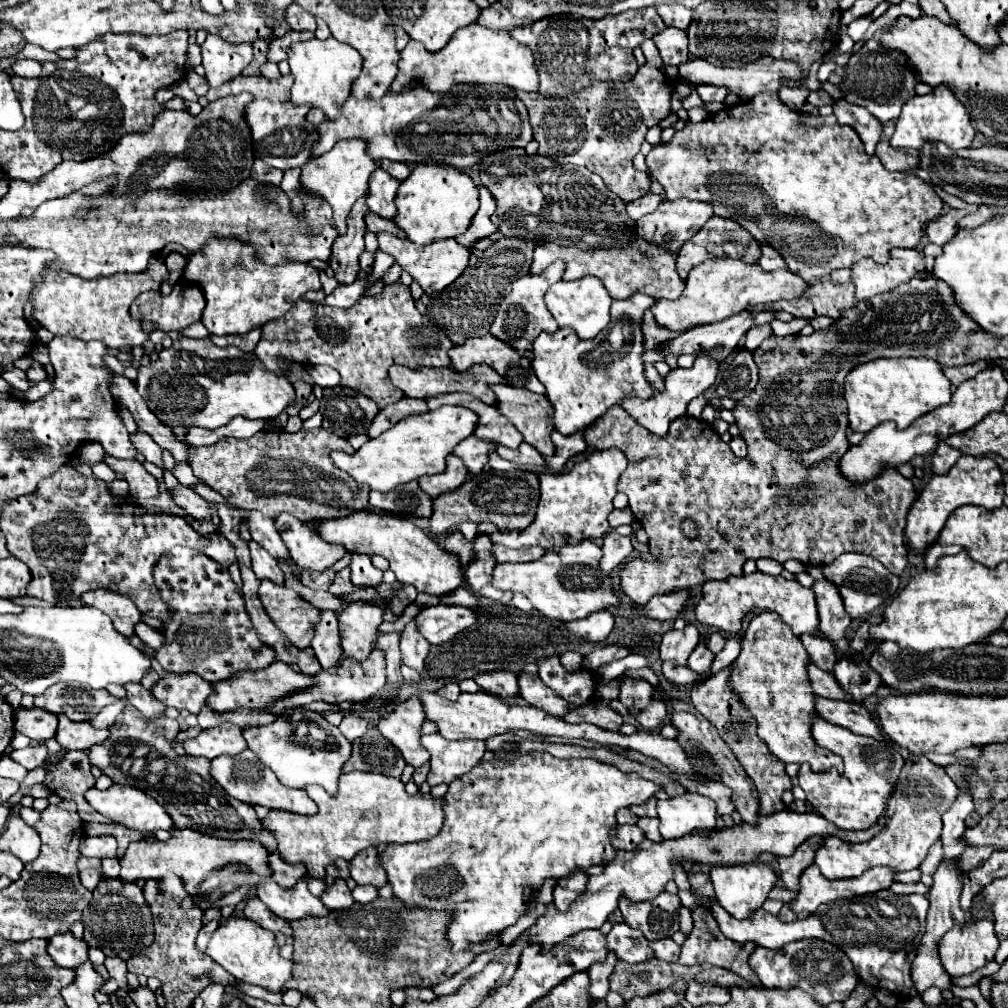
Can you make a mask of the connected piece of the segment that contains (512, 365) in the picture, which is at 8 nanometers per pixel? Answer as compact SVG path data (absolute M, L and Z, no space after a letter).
M492 335L468 339L464 345L456 345L448 351L450 367L458 373L470 369L476 363L490 365L496 373L500 373L508 383L522 385L544 393L544 387L536 381L536 375L530 369L530 361L520 357L510 345L496 341Z

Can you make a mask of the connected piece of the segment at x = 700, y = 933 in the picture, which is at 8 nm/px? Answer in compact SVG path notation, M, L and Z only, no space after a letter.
M696 907L696 909L692 911L692 917L696 917L696 923L694 923L694 929L690 931L690 935L686 937L684 945L682 945L682 953L680 953L680 959L678 959L678 961L680 961L682 965L708 963L708 965L714 965L714 967L722 967L722 969L728 969L728 971L738 973L738 975L744 977L750 985L760 987L760 981L758 981L756 973L752 973L752 969L750 969L750 965L748 965L748 957L750 957L750 953L756 949L756 945L752 945L752 943L740 945L740 943L736 943L736 941L728 941L728 939L720 933L716 921L712 921L712 915L708 915L708 911L706 911L704 907Z

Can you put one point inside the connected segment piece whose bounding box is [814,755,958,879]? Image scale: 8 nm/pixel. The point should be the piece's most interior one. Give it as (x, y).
(915, 823)

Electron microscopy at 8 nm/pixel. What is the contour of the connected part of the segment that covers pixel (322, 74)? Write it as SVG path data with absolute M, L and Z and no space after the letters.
M328 37L326 41L312 39L304 43L292 43L288 49L288 63L294 77L292 103L322 109L326 119L336 119L340 105L348 99L348 83L352 83L352 79L360 73L362 57L350 45Z

